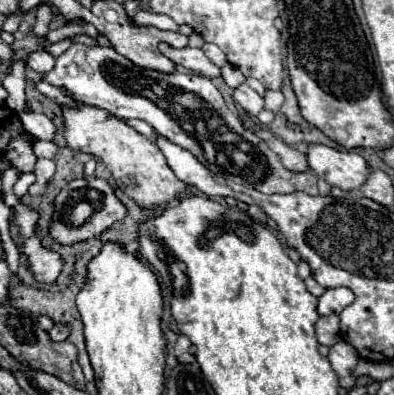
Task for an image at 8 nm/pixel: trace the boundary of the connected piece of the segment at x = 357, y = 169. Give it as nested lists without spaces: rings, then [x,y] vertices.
[[[310,145],[308,147],[308,165],[310,169],[332,187],[340,187],[342,191],[358,191],[370,167],[366,159],[354,151],[336,151],[326,145]]]

